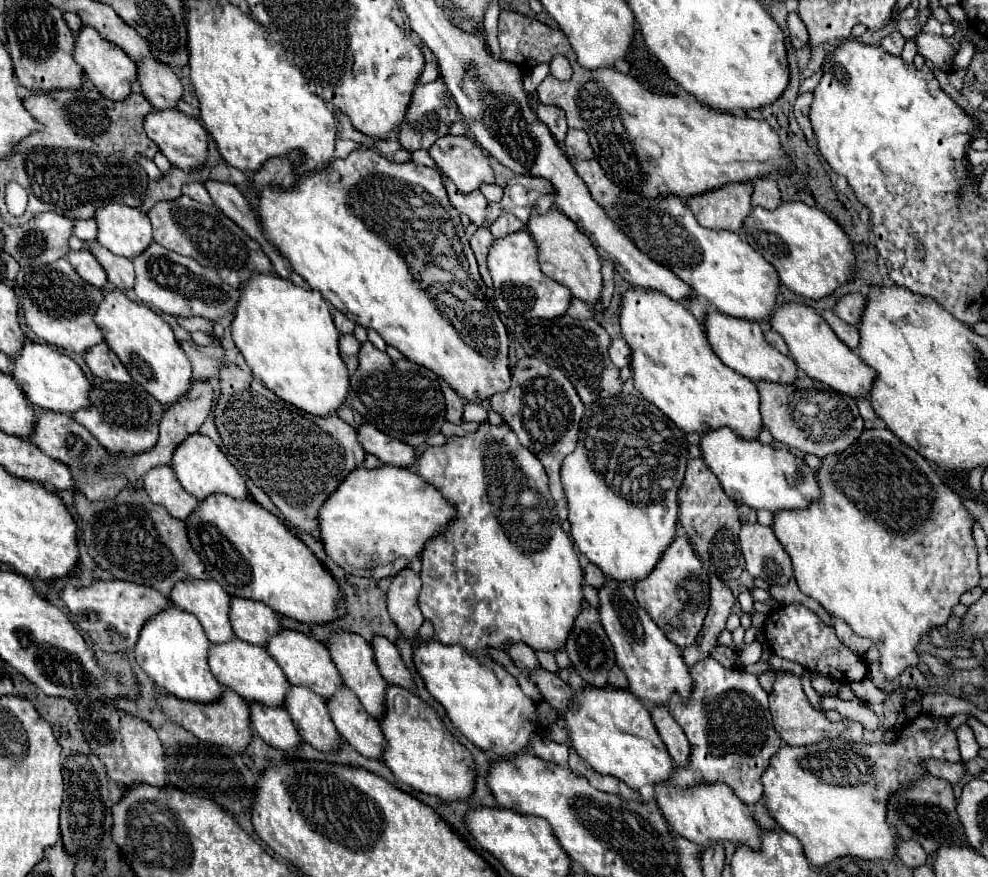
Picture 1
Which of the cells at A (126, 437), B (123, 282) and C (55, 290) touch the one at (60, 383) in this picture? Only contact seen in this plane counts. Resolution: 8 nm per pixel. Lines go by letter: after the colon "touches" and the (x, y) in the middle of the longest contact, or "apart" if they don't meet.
A: touches (91, 402)
B: apart
C: touches (55, 347)

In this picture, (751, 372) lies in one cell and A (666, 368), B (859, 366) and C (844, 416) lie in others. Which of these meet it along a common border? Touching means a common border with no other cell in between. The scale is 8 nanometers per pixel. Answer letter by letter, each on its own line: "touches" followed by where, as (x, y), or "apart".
A: touches (722, 361)
B: touches (795, 362)
C: touches (778, 382)

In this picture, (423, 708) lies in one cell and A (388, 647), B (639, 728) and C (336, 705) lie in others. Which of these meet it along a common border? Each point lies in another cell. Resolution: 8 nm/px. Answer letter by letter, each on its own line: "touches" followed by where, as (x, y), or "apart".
A: touches (403, 687)
B: apart
C: touches (385, 739)

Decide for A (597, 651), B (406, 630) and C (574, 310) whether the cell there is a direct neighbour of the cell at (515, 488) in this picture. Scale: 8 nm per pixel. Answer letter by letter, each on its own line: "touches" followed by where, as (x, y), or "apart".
A: touches (572, 628)
B: touches (418, 598)
C: apart

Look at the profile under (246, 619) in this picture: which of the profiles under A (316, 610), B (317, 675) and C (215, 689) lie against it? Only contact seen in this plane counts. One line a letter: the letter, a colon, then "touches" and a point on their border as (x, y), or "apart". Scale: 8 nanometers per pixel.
A: touches (258, 601)
B: touches (272, 636)
C: apart

